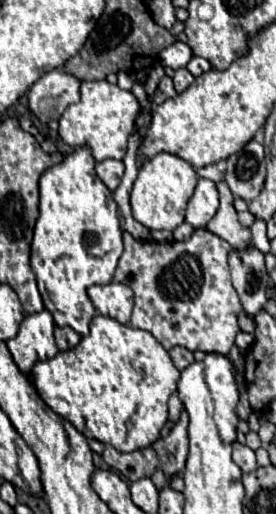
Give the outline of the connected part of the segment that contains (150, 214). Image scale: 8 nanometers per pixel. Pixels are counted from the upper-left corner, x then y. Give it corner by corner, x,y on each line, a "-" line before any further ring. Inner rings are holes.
163,152
143,162
131,190
133,218
149,230
175,230
183,222
187,200
193,196
197,180
199,176
195,168
175,154

